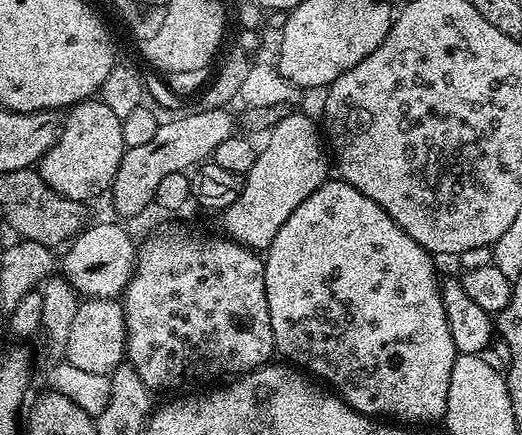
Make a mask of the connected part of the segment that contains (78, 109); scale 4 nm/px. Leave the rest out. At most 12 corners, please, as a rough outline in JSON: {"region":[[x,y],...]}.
{"region":[[92,97],[66,112],[37,164],[54,191],[110,192],[123,120]]}

